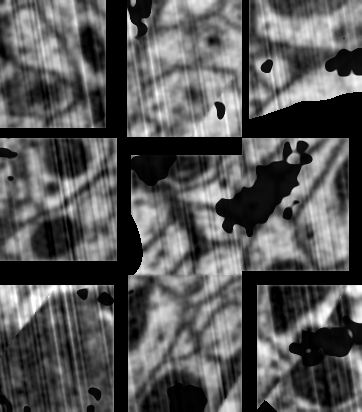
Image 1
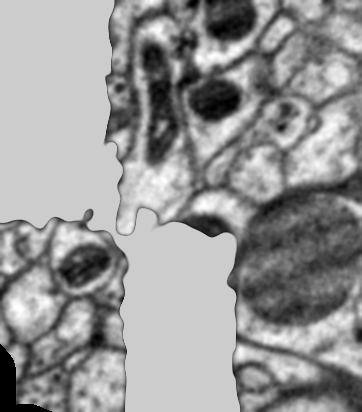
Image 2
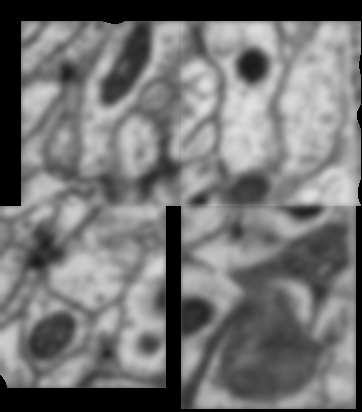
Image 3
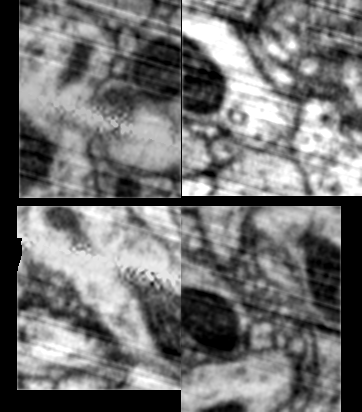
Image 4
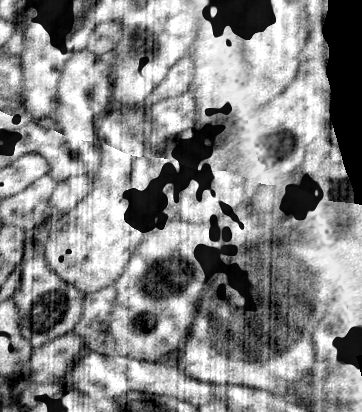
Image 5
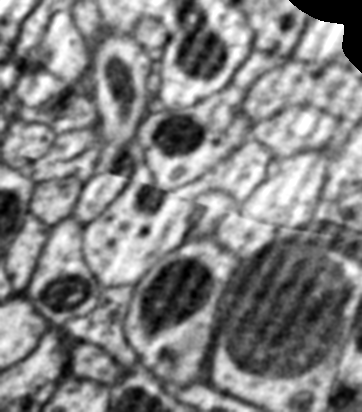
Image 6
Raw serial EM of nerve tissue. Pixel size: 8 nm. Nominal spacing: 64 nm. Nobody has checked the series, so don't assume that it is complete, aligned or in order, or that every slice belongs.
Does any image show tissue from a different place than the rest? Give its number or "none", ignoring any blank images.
4

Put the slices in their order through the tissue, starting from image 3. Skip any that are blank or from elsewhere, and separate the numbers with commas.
3, 5, 2, 6, 1

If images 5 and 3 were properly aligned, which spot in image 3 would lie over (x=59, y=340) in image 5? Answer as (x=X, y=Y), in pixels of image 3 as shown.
(x=63, y=362)

